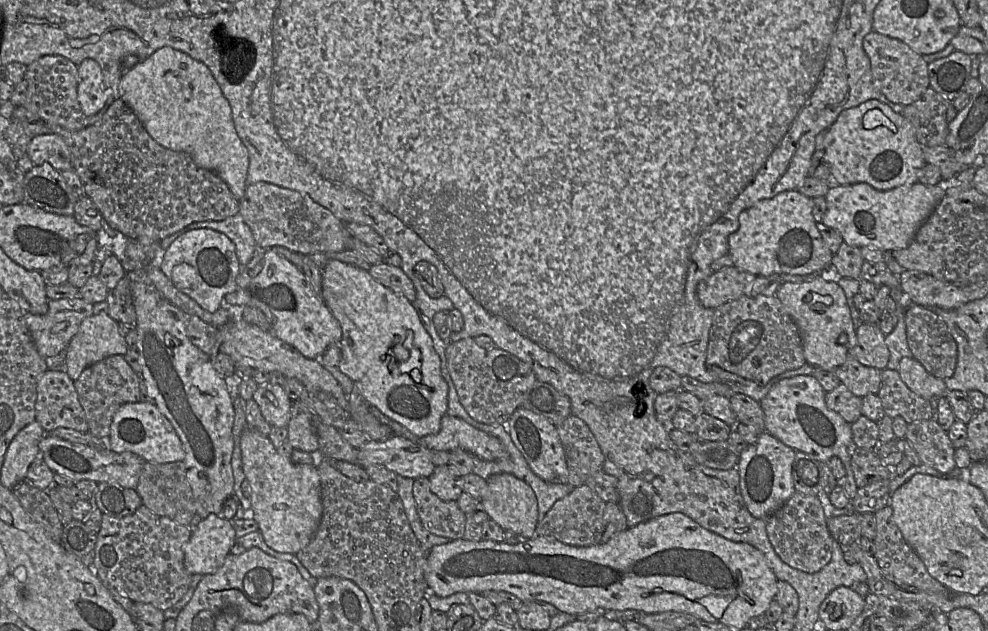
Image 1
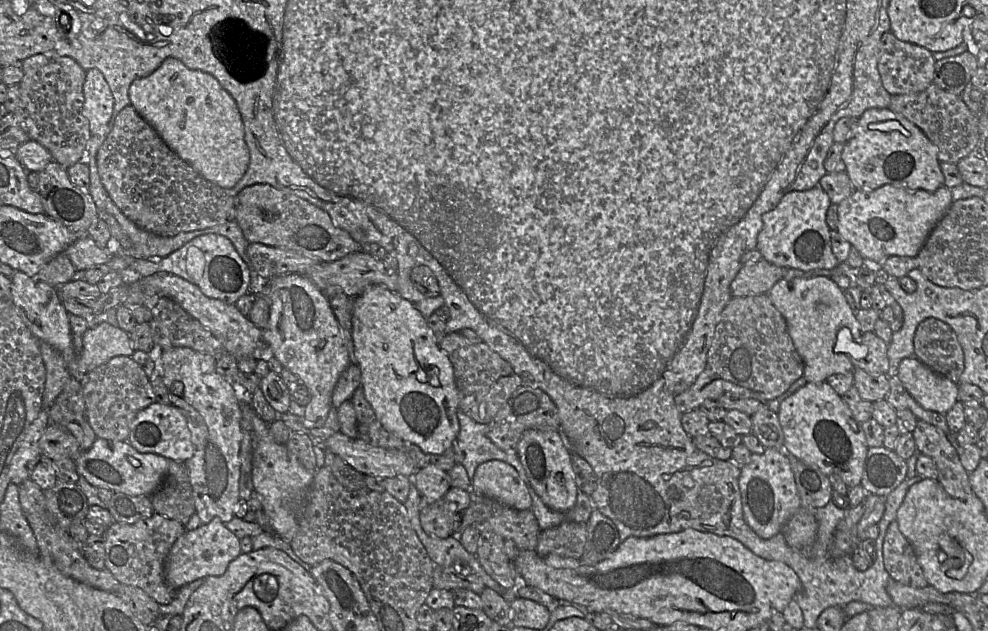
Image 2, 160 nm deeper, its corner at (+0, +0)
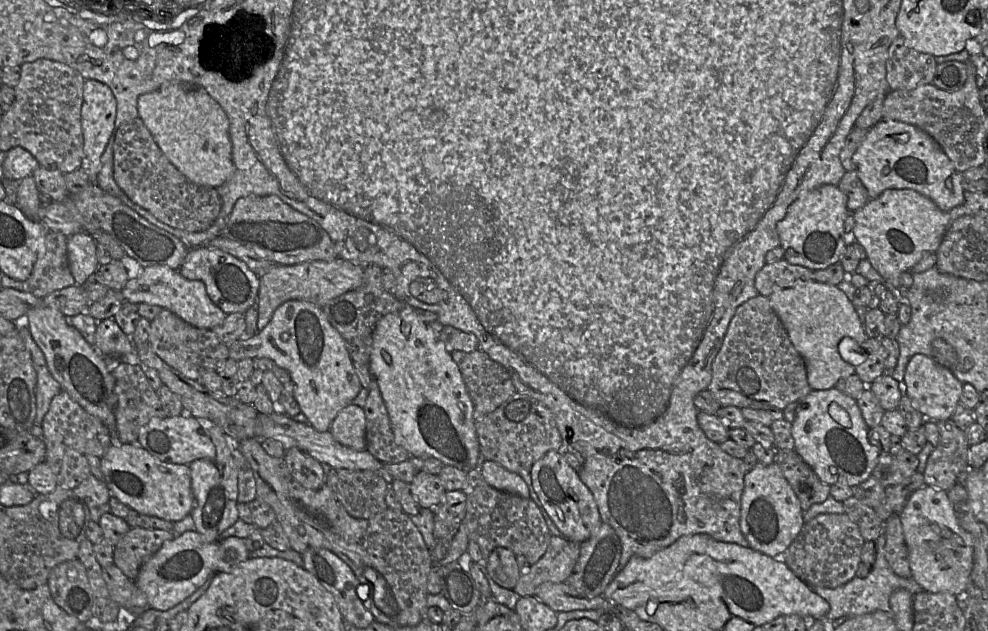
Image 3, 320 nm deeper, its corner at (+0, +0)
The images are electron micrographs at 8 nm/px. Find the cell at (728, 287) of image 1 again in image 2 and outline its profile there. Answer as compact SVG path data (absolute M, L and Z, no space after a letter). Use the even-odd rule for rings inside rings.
M762 259L753 264L742 265L730 285L732 297L768 294L774 284L784 279L785 268Z

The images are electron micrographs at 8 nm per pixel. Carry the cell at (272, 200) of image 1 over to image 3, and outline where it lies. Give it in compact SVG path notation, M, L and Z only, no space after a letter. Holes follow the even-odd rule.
M249 195L238 199L220 236L238 242L279 265L333 260L338 257L328 233L315 220L276 195Z

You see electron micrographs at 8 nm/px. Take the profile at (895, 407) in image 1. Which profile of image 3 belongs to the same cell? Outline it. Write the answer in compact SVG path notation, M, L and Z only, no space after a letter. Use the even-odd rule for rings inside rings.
M952 418L937 422L940 440L928 457L923 472L927 486L950 490L969 470L970 445L966 432Z

